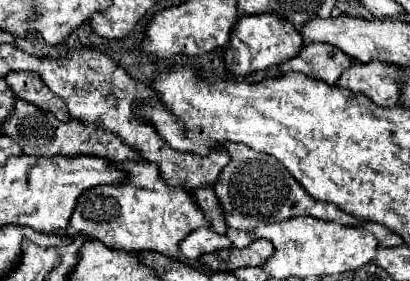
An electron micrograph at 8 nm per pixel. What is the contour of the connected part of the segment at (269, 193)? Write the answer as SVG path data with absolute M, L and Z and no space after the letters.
M224 143L224 147L230 153L230 163L224 167L218 183L214 185L214 191L224 207L226 225L240 229L240 231L252 231L258 225L266 223L278 223L286 221L290 217L316 217L326 221L338 221L342 225L362 225L368 223L366 219L358 219L352 215L346 215L342 209L334 207L332 203L318 203L316 199L310 199L306 191L290 177L286 167L278 163L278 159L256 153L240 143Z

